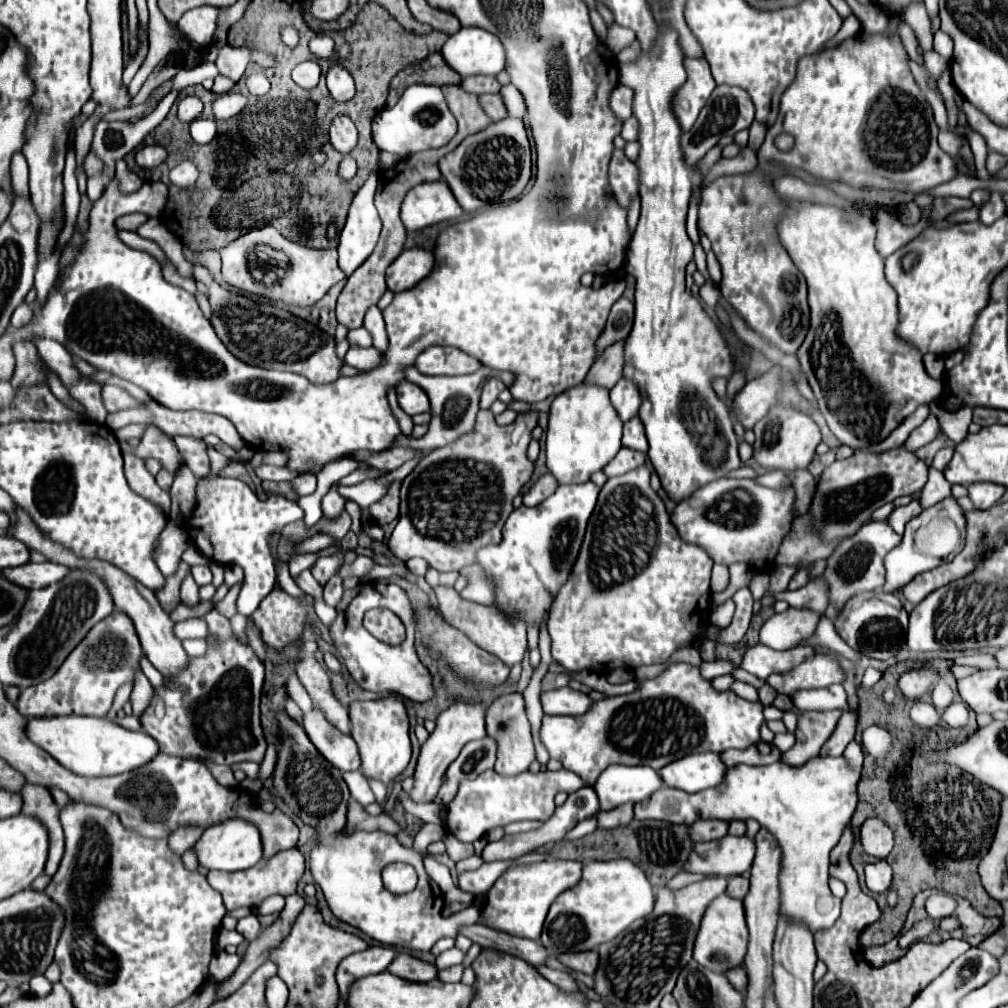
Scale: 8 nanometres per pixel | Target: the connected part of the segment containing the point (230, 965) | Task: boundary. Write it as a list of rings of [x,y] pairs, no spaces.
[[[218,952],[210,962],[210,978],[214,982],[226,982],[226,978],[230,978],[234,974],[234,970],[238,970],[240,962],[242,962],[242,956]]]

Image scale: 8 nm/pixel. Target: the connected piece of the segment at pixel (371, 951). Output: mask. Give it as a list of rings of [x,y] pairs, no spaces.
[[[372,946],[364,952],[356,952],[340,962],[336,970],[336,982],[340,986],[340,1000],[346,1006],[348,1004],[348,992],[352,984],[364,976],[386,972],[392,960],[396,958],[396,952],[388,946]]]

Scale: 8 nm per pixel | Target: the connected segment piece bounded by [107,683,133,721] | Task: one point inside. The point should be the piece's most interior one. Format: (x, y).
(123, 694)

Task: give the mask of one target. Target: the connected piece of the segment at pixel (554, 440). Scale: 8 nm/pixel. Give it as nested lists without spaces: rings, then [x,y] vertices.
[[[580,384],[556,396],[546,430],[546,468],[558,484],[584,484],[622,448],[622,422],[608,400],[608,390]]]

